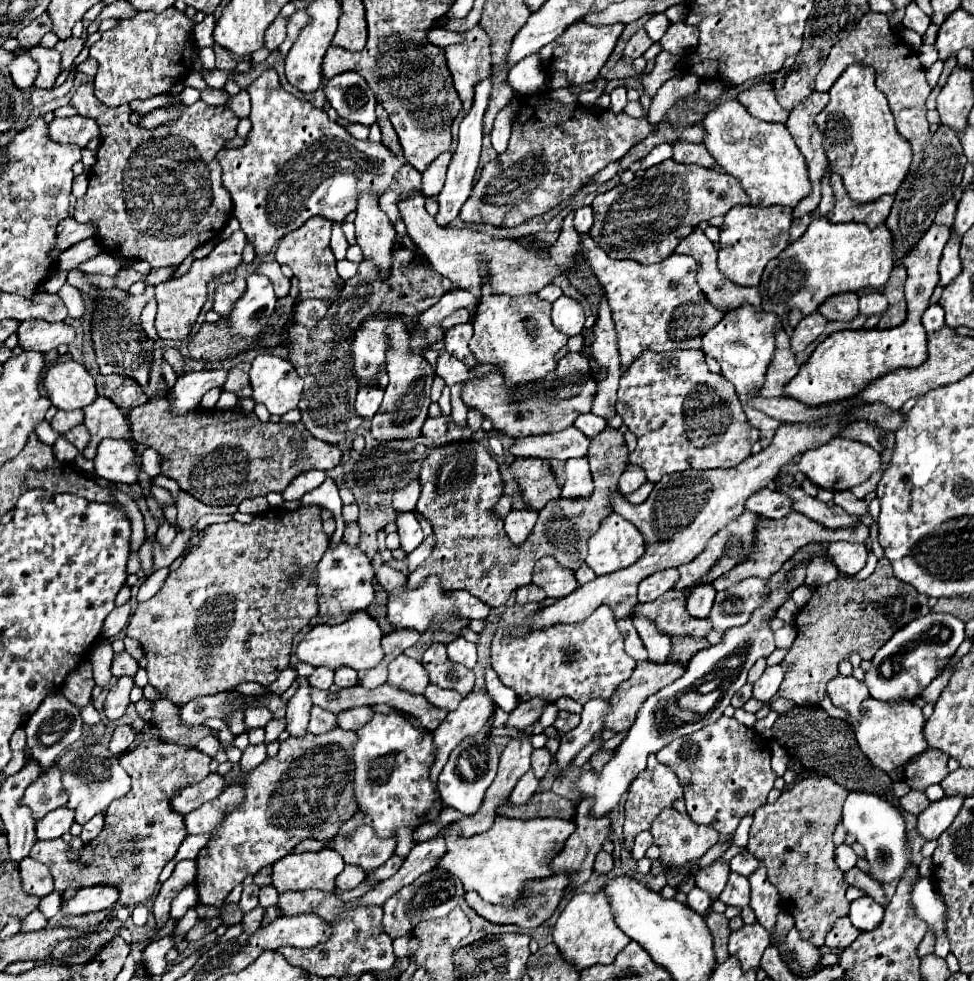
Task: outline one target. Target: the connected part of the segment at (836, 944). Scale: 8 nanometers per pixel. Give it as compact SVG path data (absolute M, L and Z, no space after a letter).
M843 916L835 922L833 930L827 934L825 946L831 950L845 950L847 946L851 946L851 942L855 942L857 936L859 936L859 930L855 930L855 926L847 916Z

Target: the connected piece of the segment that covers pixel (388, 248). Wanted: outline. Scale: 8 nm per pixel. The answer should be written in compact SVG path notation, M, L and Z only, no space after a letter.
M361 194L355 212L357 212L357 218L355 218L357 244L361 246L365 260L375 262L383 278L387 278L387 270L391 266L395 230L387 214L379 208L379 196Z

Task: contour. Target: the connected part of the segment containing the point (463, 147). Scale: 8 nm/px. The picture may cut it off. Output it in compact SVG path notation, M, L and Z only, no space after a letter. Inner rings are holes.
M491 78L483 80L477 84L475 88L475 102L473 102L473 108L467 112L467 116L463 118L463 122L459 124L459 142L457 142L457 150L453 152L453 158L451 158L451 164L449 164L449 172L447 172L447 182L445 182L445 188L443 192L439 194L439 214L435 216L437 224L439 226L447 226L453 218L457 218L461 206L465 204L465 200L471 196L471 190L473 190L473 176L477 172L477 166L479 166L479 154L481 154L481 138L483 138L483 114L485 114L485 108L487 108L487 100L489 100L489 94L491 94Z

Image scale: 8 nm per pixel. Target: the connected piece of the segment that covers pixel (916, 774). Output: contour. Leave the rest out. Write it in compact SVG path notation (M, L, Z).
M927 748L923 754L915 756L915 760L911 760L905 766L905 782L909 784L911 790L925 790L931 784L939 784L947 774L947 760L949 756L943 754L941 750L935 748Z

